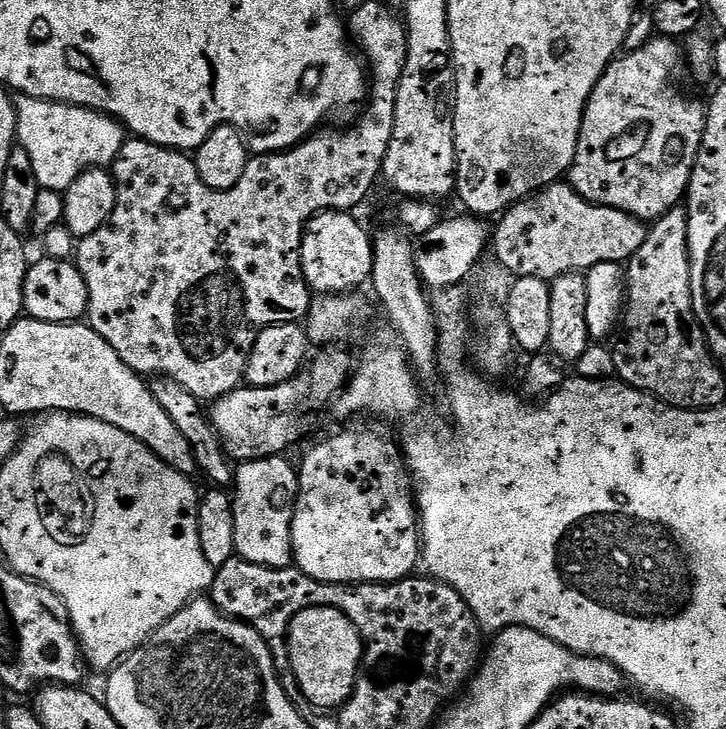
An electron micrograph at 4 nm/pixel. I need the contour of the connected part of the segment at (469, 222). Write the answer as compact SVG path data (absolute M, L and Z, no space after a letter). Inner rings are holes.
M471 214L463 215L456 216L453 220L441 219L440 224L434 226L434 230L430 230L430 234L421 236L415 241L416 269L424 281L425 289L443 290L463 285L465 283L463 280L472 271L475 273L478 265L485 259L484 251L487 253L490 248L489 221Z

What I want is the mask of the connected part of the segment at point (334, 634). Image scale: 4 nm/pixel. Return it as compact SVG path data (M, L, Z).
M334 607L307 608L294 618L288 641L298 682L316 708L335 711L350 699L364 656L364 640L350 618Z

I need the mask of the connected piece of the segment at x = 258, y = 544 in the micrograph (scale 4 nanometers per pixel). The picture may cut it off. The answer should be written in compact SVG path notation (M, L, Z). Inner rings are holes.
M283 455L271 456L270 458L258 458L257 460L245 460L234 472L234 495L232 496L232 513L234 514L234 546L236 556L246 562L254 562L254 566L266 566L267 568L291 568L294 561L292 558L292 523L296 513L296 496L300 492L300 478L297 469Z

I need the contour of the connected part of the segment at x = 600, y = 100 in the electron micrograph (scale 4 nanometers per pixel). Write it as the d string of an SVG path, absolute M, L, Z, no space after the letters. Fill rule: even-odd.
M667 38L655 39L633 52L617 55L594 86L584 108L574 162L566 173L567 183L583 200L600 204L603 208L622 210L645 222L659 220L685 199L704 137L706 119L705 105L687 100L676 85L680 71L686 68L681 45Z

